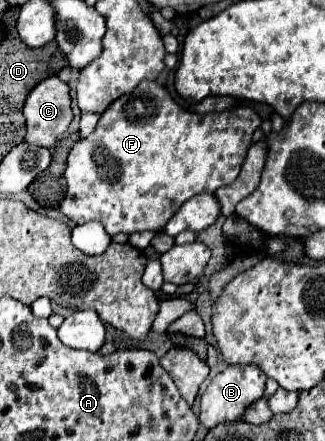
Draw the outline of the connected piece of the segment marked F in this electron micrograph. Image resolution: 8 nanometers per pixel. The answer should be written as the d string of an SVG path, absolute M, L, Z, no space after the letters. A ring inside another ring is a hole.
M141 81L137 89L117 97L117 101L101 113L99 123L89 137L79 139L71 147L65 169L67 193L59 209L77 225L93 219L101 221L109 235L163 229L185 201L203 191L215 193L215 189L235 181L259 125L259 115L247 105L223 113L199 115L185 111L175 103L169 91L155 81Z

